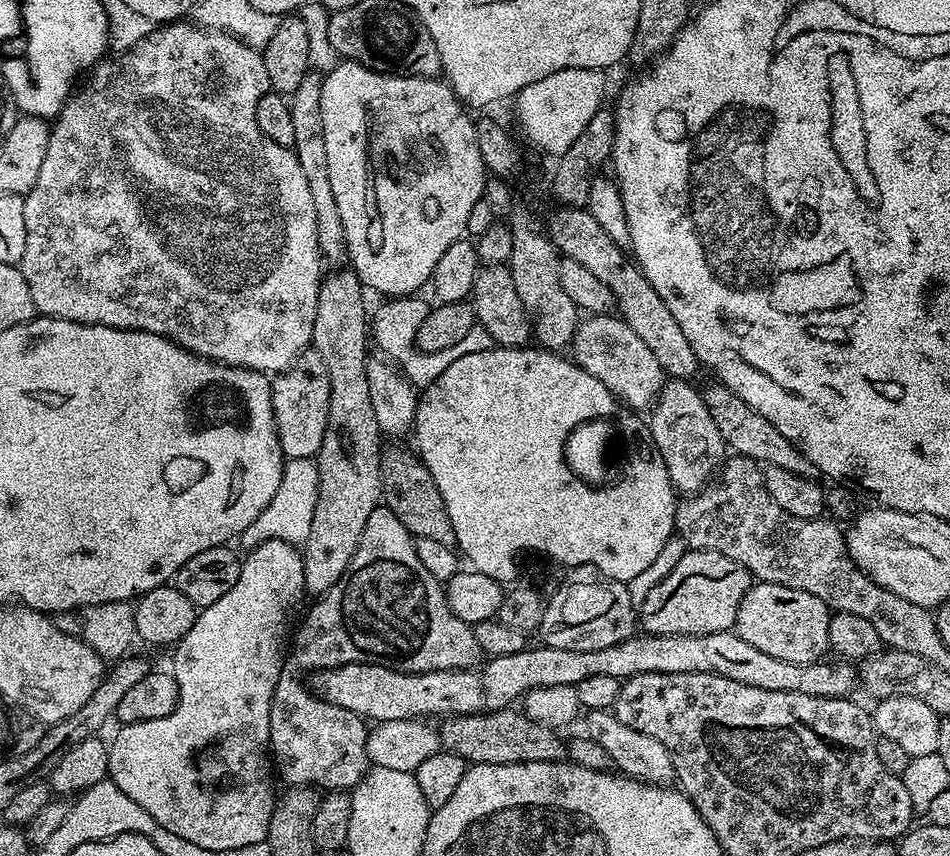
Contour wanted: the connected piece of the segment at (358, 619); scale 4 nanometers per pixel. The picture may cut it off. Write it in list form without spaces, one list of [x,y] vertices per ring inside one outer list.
[[[377,510],[370,514],[370,522],[366,522],[366,530],[362,530],[360,549],[354,554],[354,558],[350,562],[348,569],[345,570],[344,576],[338,578],[338,582],[334,582],[334,586],[330,586],[330,590],[319,597],[315,603],[316,605],[305,614],[304,621],[300,624],[300,629],[297,632],[295,629],[294,640],[296,636],[296,645],[293,648],[291,645],[290,648],[290,660],[292,656],[293,662],[300,668],[323,670],[326,668],[337,668],[343,664],[374,664],[398,669],[400,672],[438,672],[444,669],[472,670],[481,663],[482,653],[478,646],[478,638],[473,625],[462,622],[462,618],[458,618],[452,613],[441,581],[436,580],[434,574],[430,574],[430,570],[426,570],[426,566],[422,566],[422,562],[416,553],[412,533],[406,530],[406,526],[402,526],[402,522],[398,522],[398,518],[393,512]]]

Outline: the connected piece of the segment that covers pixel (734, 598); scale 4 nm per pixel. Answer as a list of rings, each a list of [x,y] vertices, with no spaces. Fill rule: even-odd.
[[[701,548],[685,551],[683,558],[678,562],[678,566],[674,566],[674,570],[670,570],[670,574],[666,574],[666,578],[662,578],[662,582],[658,582],[658,586],[654,586],[654,590],[650,590],[650,594],[646,594],[646,602],[639,604],[639,627],[649,636],[705,636],[706,634],[718,634],[735,629],[738,606],[742,602],[746,590],[751,588],[753,583],[754,577],[752,573],[746,570],[746,566],[734,562],[734,558],[726,558],[726,554],[718,554],[714,550],[702,550]]]

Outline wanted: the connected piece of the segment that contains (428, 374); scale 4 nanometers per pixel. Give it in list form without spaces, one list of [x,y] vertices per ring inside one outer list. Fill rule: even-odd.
[[[415,295],[385,299],[383,301],[384,305],[371,317],[370,336],[375,347],[377,344],[385,352],[381,353],[391,363],[395,364],[417,389],[423,390],[429,384],[432,384],[434,378],[438,378],[438,374],[442,374],[442,370],[446,370],[446,366],[450,366],[450,362],[458,362],[458,358],[462,358],[466,354],[482,354],[482,350],[490,350],[494,347],[490,334],[486,332],[482,325],[475,323],[472,325],[470,334],[466,334],[466,338],[462,338],[462,342],[450,346],[450,350],[420,351],[416,347],[416,331],[422,322],[422,318],[426,318],[429,305],[427,303],[419,304],[416,299]]]

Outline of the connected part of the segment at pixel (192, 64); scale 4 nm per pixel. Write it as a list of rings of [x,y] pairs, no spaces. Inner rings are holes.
[[[172,22],[155,29],[131,50],[121,54],[112,54],[101,60],[95,68],[91,69],[90,75],[83,81],[83,84],[85,83],[84,89],[81,92],[79,89],[75,94],[68,97],[63,112],[60,113],[55,123],[51,125],[48,133],[46,159],[43,160],[42,170],[38,173],[38,182],[24,197],[26,250],[22,254],[18,267],[30,286],[30,298],[34,298],[37,313],[53,316],[56,320],[69,320],[79,324],[101,324],[111,328],[129,328],[139,332],[153,332],[159,336],[165,336],[167,340],[173,340],[176,344],[181,344],[187,352],[204,356],[207,360],[216,360],[219,364],[229,364],[235,368],[249,368],[252,372],[279,374],[285,372],[295,362],[299,352],[303,352],[305,348],[311,345],[314,314],[318,310],[318,290],[322,279],[322,271],[320,272],[322,257],[318,246],[318,230],[310,230],[310,238],[278,238],[278,234],[274,232],[278,228],[278,222],[282,222],[282,218],[278,216],[278,210],[282,210],[280,208],[280,198],[282,198],[280,194],[290,194],[290,188],[294,188],[294,184],[300,186],[300,182],[306,182],[306,174],[302,174],[302,166],[298,166],[298,162],[294,162],[296,154],[291,148],[276,150],[276,147],[280,144],[266,138],[266,134],[262,134],[262,130],[258,130],[256,107],[261,98],[270,90],[263,53],[257,47],[251,46],[247,41],[230,33],[209,31],[191,23],[189,23],[190,25],[184,23],[188,22]]]

